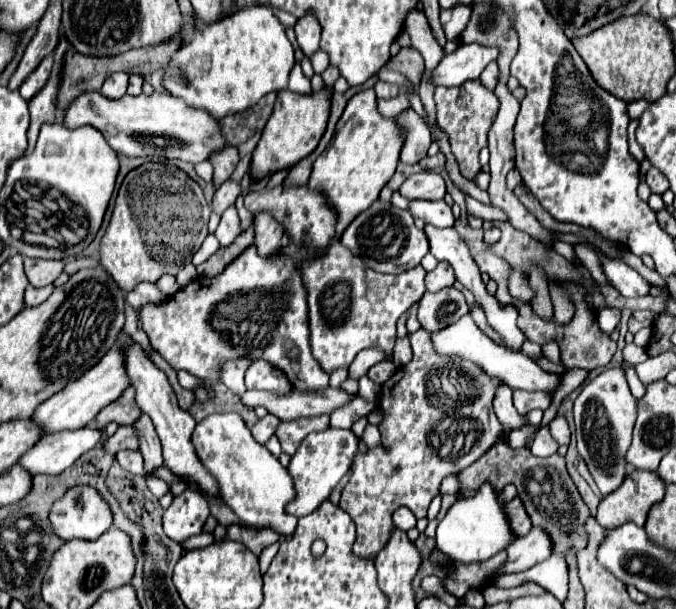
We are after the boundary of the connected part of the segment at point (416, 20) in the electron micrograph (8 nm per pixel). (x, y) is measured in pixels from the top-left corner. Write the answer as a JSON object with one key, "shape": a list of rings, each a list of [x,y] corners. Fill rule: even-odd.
{"shape":[[[413,8],[413,12],[407,14],[407,20],[405,20],[405,28],[403,30],[409,34],[411,44],[423,54],[425,68],[427,70],[433,70],[439,64],[439,60],[443,58],[445,52],[443,52],[439,40],[435,38],[425,12],[419,10],[419,8]]]}

